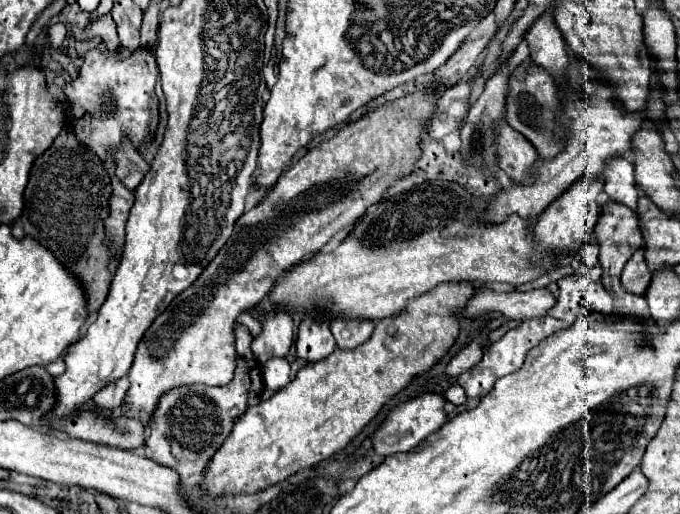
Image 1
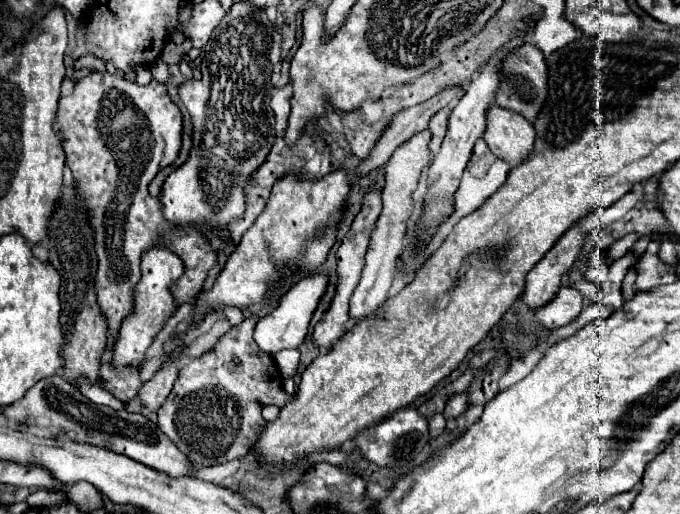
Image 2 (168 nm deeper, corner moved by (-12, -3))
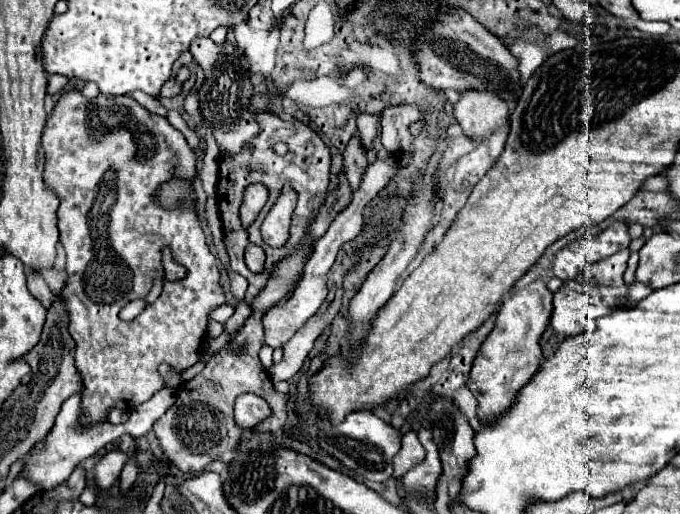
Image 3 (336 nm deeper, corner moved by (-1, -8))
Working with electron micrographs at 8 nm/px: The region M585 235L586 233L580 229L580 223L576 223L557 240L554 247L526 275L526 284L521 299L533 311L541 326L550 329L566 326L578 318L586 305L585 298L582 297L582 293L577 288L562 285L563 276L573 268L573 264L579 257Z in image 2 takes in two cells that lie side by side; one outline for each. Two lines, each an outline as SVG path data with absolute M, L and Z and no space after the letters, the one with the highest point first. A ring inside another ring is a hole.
M576 223L528 272L521 299L531 311L550 302L559 292L560 287L563 286L563 276L573 268L579 257L585 235L586 233L580 229L580 223Z
M563 285L550 302L533 310L533 314L541 326L558 329L560 326L574 322L585 305L585 298L582 297L582 293L577 288Z

